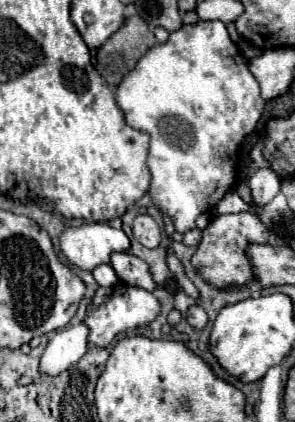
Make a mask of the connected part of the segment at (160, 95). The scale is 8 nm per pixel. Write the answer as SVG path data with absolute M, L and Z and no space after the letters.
M198 21L196 25L184 25L176 33L170 33L168 43L148 49L136 69L116 89L116 101L128 125L150 135L148 169L152 183L148 195L154 207L168 215L180 233L196 229L198 215L210 213L236 185L238 145L254 131L264 111L260 87L246 65L244 55L232 43L222 21Z

